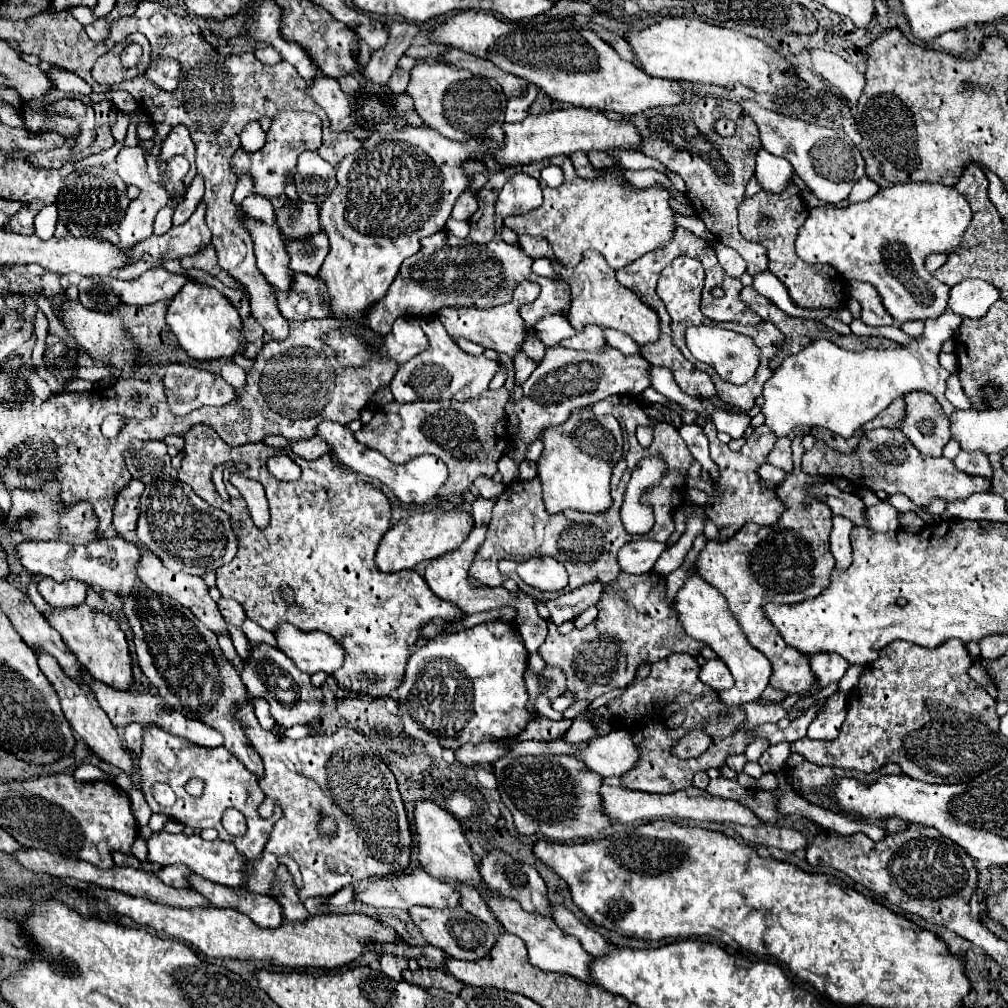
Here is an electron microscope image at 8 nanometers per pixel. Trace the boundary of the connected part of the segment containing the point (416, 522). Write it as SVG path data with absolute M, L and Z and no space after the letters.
M424 512L392 526L376 550L376 566L380 572L400 572L424 560L434 560L456 550L474 528L474 520L466 512Z

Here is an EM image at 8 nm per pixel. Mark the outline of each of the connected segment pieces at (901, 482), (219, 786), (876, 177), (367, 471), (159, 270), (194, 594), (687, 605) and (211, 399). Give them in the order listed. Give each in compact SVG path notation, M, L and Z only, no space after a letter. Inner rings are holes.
M876 428L864 434L856 454L844 456L840 452L832 452L824 442L814 446L812 450L804 452L802 458L802 472L810 476L840 476L846 478L852 486L866 486L872 492L886 490L890 496L900 492L906 494L916 506L926 506L932 498L940 496L946 500L968 498L974 492L988 492L990 480L978 476L966 476L966 472L958 472L954 462L948 458L930 458L922 456L910 440L900 430L890 428Z
M148 726L146 732L144 732L142 754L140 754L140 760L138 760L138 772L140 772L140 778L142 778L142 790L144 790L146 802L152 808L152 812L162 812L162 814L186 824L186 826L192 826L192 828L200 828L200 830L214 828L214 830L218 830L220 838L226 840L226 842L230 840L230 834L222 826L222 814L228 808L240 810L244 814L244 818L246 818L246 826L248 828L246 828L246 832L242 836L234 836L232 842L238 848L238 852L242 856L246 856L248 860L256 860L258 856L262 856L262 848L266 844L266 836L270 836L274 822L282 814L280 808L270 818L262 818L258 814L258 808L260 808L260 804L266 798L264 792L258 786L258 778L252 772L248 772L238 762L238 758L234 754L230 754L224 746L218 746L214 750L206 750L206 748L190 744L188 740L176 738L176 736L168 734L168 732L164 732L158 726ZM192 776L196 776L196 778L200 778L204 782L202 796L190 796L184 790L186 782ZM156 782L164 782L164 784L168 784L174 790L178 800L176 800L176 804L172 808L164 808L164 806L160 806L154 800L152 786Z
M862 150L862 154L864 154L864 162L866 162L866 176L868 176L872 182L876 182L880 188L892 186L892 182L882 176L882 168L880 168L878 160L874 160L874 156L870 156L870 152L866 152L866 150Z
M322 420L318 424L318 436L322 436L332 446L332 454L336 456L336 460L340 464L348 466L350 470L354 470L358 474L364 474L364 476L380 480L384 486L390 488L390 492L402 504L426 504L426 502L438 498L438 490L448 480L448 468L446 468L446 464L440 458L424 454L424 456L416 456L408 464L396 466L386 456L382 456L380 452L370 450L364 444L358 444L358 440L354 440L354 432L348 430L346 426L342 426L342 424L334 424L330 420Z
M162 266L144 272L138 280L118 280L118 278L104 278L112 282L112 292L120 298L122 304L154 304L158 300L172 300L174 292L188 282L184 274L172 274Z
M138 544L138 546L140 546L140 554L142 554L140 564L138 564L138 576L140 576L140 580L142 580L152 592L156 592L156 594L160 594L160 596L168 596L170 600L174 600L174 602L186 606L188 610L192 610L192 614L194 614L204 626L208 626L208 630L212 630L212 632L216 632L216 634L228 634L228 624L226 624L226 620L224 620L218 604L210 598L208 586L204 584L204 580L202 580L200 576L190 576L190 574L184 574L184 572L176 572L176 574L174 574L174 572L170 572L168 568L164 568L164 564L162 564L150 550L142 548L142 544Z
M690 570L686 584L678 590L676 610L680 614L680 622L686 630L686 634L692 636L694 640L706 642L718 654L718 658L724 660L724 664L730 668L736 684L730 690L718 692L722 696L722 700L728 704L746 704L746 702L760 700L762 692L766 690L766 686L770 682L770 660L746 640L744 632L732 618L724 596Z
M167 364L163 377L170 410L176 416L190 414L200 406L222 406L234 400L234 388L220 376L194 366Z

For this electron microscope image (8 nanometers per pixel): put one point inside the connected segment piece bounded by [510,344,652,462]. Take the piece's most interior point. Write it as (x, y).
(565, 380)

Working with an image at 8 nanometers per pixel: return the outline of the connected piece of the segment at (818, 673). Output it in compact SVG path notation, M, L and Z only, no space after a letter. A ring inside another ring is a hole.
M816 654L816 656L812 656L810 658L810 668L814 672L816 684L808 692L804 692L804 694L788 696L784 700L784 708L792 708L796 702L818 694L828 684L838 684L840 678L844 676L844 672L848 670L848 666L850 664L846 664L846 660L842 660L842 656L838 656L838 654Z

